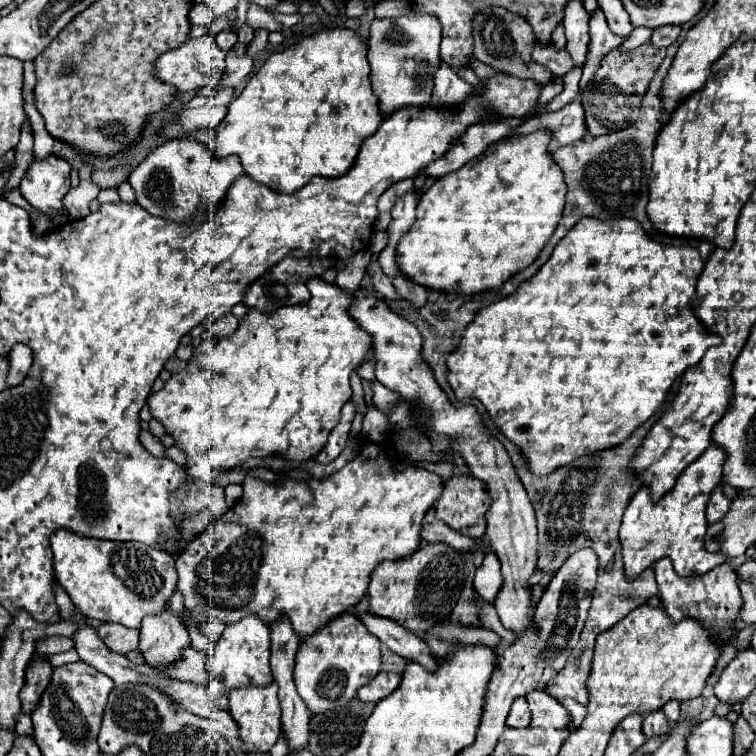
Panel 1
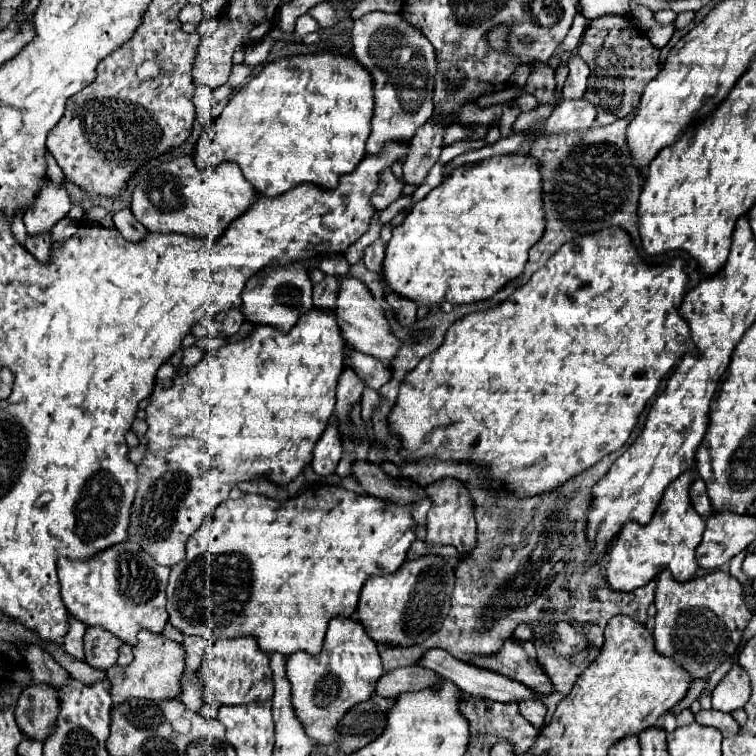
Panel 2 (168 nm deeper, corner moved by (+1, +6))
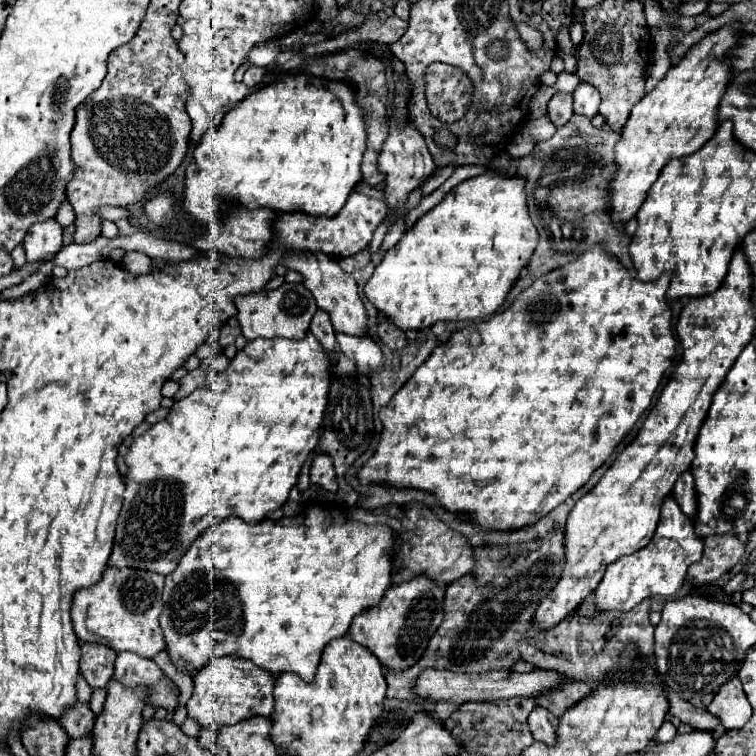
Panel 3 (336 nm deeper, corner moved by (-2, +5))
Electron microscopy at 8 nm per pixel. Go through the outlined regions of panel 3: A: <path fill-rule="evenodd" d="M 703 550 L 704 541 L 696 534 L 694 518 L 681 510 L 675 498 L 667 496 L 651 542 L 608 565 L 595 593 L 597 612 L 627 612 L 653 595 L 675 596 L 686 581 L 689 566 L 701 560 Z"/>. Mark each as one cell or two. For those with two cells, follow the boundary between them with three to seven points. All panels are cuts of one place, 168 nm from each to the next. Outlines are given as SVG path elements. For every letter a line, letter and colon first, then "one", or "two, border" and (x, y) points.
A: one

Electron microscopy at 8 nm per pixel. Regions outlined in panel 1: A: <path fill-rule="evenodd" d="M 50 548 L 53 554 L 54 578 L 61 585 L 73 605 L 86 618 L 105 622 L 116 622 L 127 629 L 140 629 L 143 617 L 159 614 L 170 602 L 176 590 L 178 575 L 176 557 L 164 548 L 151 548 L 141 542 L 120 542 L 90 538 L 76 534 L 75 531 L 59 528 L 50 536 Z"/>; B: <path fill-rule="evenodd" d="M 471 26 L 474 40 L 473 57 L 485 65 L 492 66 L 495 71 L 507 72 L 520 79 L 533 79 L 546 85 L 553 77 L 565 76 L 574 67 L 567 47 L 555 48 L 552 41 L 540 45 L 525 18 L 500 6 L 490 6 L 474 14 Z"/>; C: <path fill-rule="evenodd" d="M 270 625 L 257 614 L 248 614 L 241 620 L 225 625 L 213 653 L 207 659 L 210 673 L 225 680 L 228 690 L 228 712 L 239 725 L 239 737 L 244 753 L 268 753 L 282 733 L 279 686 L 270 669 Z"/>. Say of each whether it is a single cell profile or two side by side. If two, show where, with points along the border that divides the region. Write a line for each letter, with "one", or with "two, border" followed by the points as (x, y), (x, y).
A: one
B: two, border (536, 39), (533, 42), (530, 57), (547, 69), (552, 77)
C: two, border (274, 679), (264, 685), (247, 684), (228, 690)

